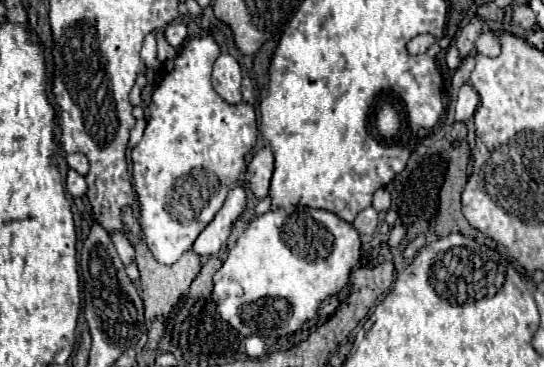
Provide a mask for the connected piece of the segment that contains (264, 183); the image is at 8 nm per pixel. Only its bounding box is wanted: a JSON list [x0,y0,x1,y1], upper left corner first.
[246,147,274,199]

